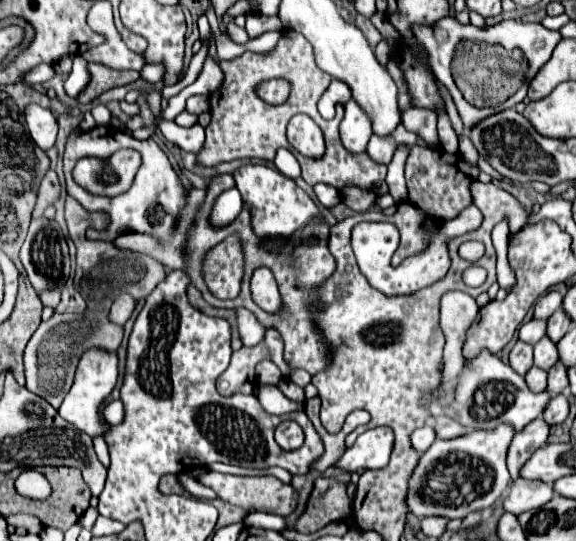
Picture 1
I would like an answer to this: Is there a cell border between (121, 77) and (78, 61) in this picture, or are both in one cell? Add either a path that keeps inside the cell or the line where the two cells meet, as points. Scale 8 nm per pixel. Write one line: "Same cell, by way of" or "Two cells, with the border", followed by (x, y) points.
Two cells, with the border (77, 98), (86, 90), (86, 87), (90, 84), (91, 73), (88, 69), (89, 62)

